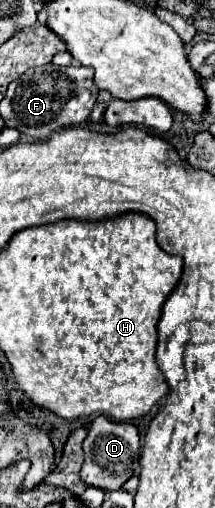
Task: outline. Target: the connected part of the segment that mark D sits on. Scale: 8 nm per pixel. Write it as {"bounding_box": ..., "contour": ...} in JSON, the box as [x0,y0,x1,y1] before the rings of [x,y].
{"bounding_box":[81,416,139,492],"contour":[[[97,416],[89,426],[83,450],[85,450],[85,464],[81,470],[81,478],[89,486],[113,492],[119,490],[135,474],[139,462],[139,432],[131,422],[111,422],[105,416]]]}

